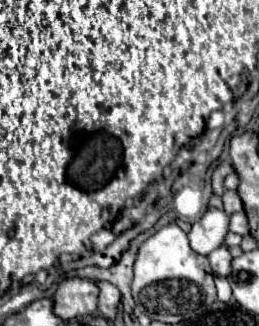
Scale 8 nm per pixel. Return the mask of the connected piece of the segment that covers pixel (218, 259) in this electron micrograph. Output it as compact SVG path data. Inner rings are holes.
M226 245L214 249L214 251L208 255L208 261L210 261L212 271L214 271L216 275L228 275L228 273L230 273L230 261L232 261L232 257L230 257Z

